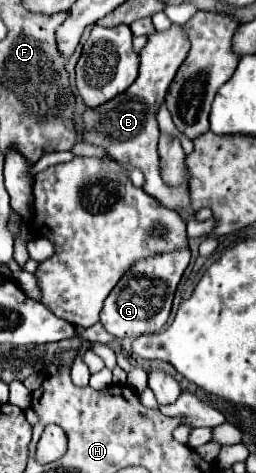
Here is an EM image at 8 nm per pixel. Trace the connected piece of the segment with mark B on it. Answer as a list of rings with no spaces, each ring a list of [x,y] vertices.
[[[171,24],[169,30],[165,32],[153,32],[145,44],[145,48],[139,52],[139,76],[137,80],[117,98],[113,98],[111,102],[87,110],[83,114],[83,122],[85,122],[85,136],[83,142],[93,144],[93,146],[103,146],[107,148],[109,156],[115,158],[117,162],[127,162],[133,164],[137,168],[143,170],[145,174],[145,184],[143,190],[157,198],[163,206],[177,210],[179,206],[187,208],[187,212],[191,214],[191,220],[187,224],[187,236],[189,238],[197,238],[197,236],[207,236],[215,222],[207,220],[207,222],[195,222],[195,214],[189,206],[189,188],[169,188],[163,180],[161,180],[161,172],[159,172],[159,154],[157,154],[157,142],[159,142],[159,124],[157,124],[157,112],[159,106],[163,104],[163,98],[167,94],[167,88],[177,72],[177,68],[183,64],[187,52],[189,52],[189,40],[187,34],[183,32],[183,26],[179,24]]]

